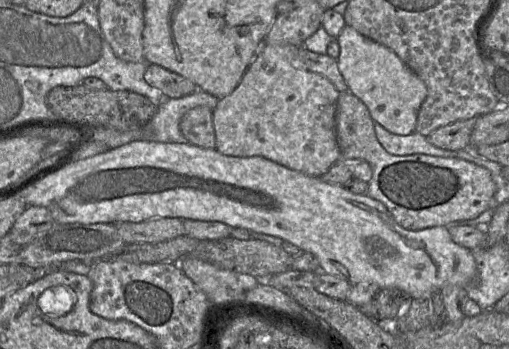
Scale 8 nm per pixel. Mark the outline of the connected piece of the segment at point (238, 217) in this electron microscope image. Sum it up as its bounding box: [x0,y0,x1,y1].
[16,142,477,299]

